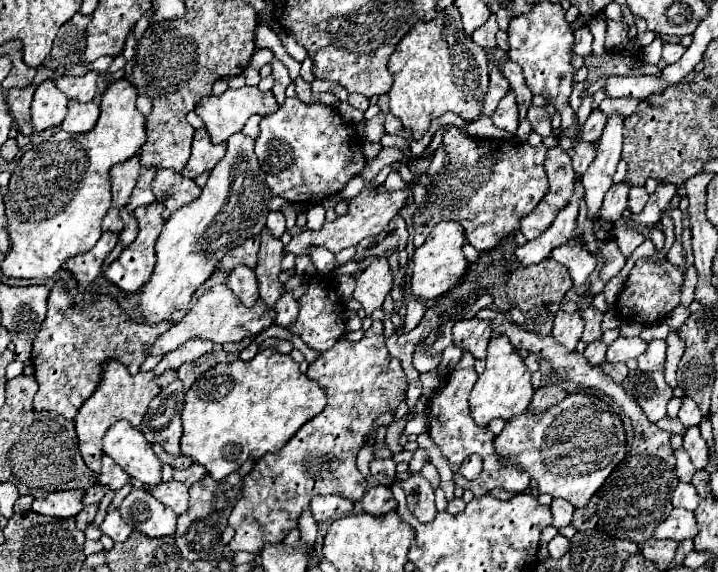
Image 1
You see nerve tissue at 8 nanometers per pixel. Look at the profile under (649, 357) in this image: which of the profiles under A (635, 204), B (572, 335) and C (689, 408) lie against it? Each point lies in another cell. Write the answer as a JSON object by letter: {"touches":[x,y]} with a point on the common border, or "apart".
{"A":"apart","B":"apart","C":"apart"}

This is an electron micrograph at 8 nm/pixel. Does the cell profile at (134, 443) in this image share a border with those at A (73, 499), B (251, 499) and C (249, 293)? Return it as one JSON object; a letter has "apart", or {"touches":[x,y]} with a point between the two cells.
{"A":"apart","B":"apart","C":"apart"}

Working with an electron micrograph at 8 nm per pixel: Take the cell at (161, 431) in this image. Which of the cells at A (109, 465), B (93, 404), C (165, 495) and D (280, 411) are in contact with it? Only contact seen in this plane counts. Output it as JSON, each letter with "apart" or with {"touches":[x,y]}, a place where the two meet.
{"A":"apart","B":{"touches":[152,398]},"C":"apart","D":{"touches":[181,422]}}

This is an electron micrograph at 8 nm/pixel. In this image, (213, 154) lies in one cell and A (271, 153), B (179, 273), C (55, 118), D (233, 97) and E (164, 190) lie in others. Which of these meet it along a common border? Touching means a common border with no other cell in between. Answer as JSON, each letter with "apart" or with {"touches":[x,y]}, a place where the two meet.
{"A":"apart","B":{"touches":[222,157]},"C":"apart","D":{"touches":[210,137]},"E":{"touches":[186,176]}}

